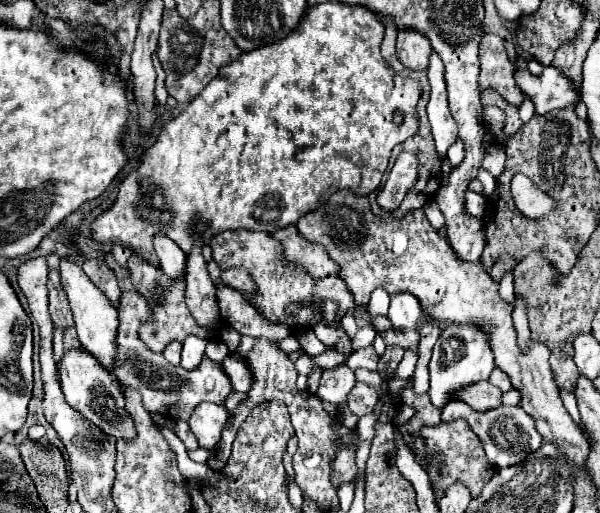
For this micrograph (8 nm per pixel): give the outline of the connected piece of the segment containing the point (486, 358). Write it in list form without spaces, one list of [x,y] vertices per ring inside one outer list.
[[[447,324],[441,330],[439,340],[433,346],[433,358],[429,362],[429,372],[431,372],[431,388],[429,388],[429,398],[435,408],[443,408],[449,400],[451,394],[463,386],[487,380],[489,374],[493,372],[493,352],[489,346],[489,336],[483,328],[473,326],[473,324]]]

